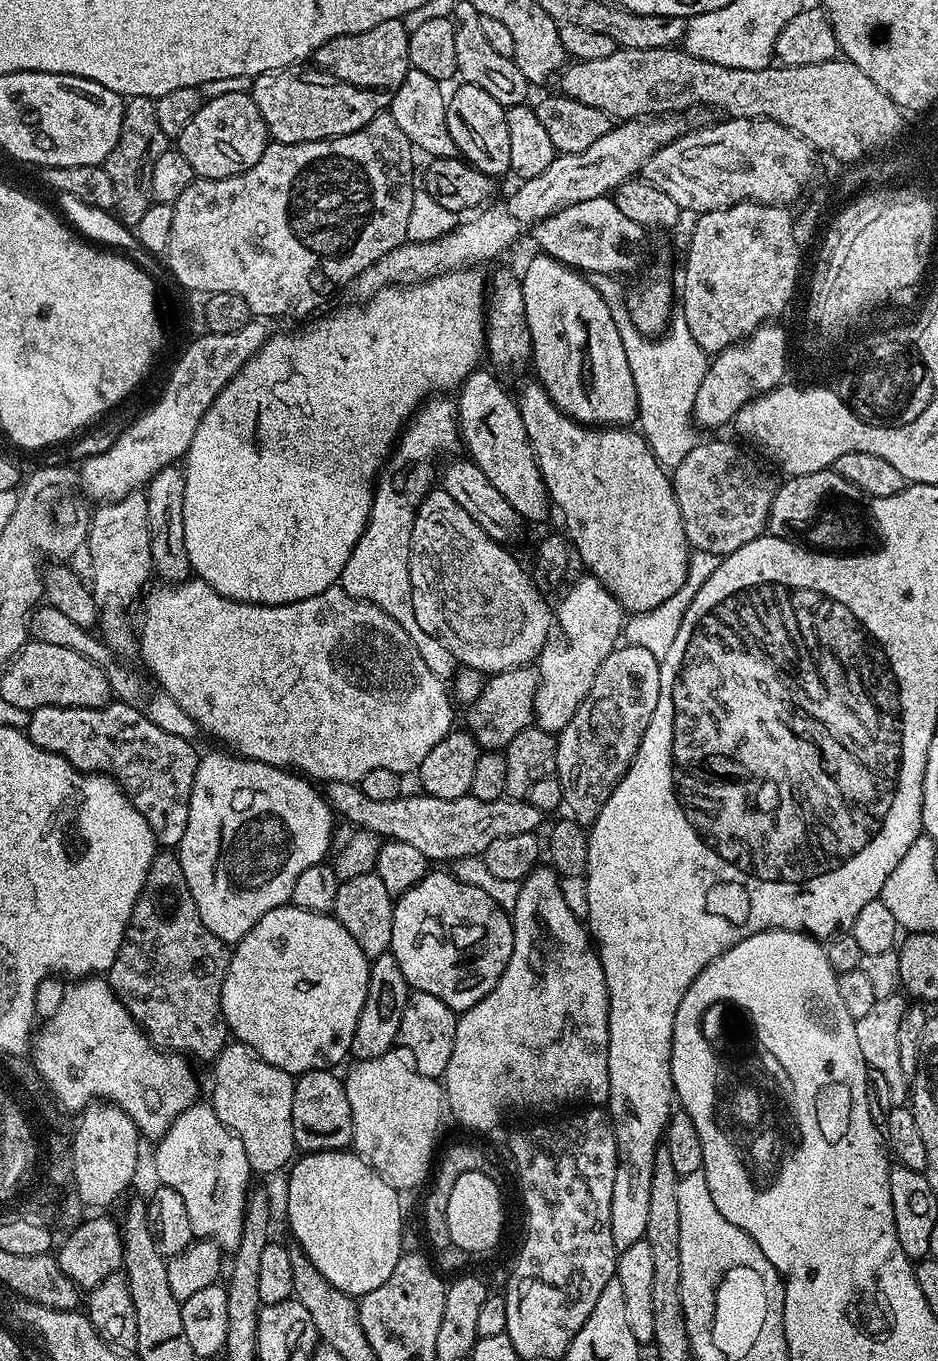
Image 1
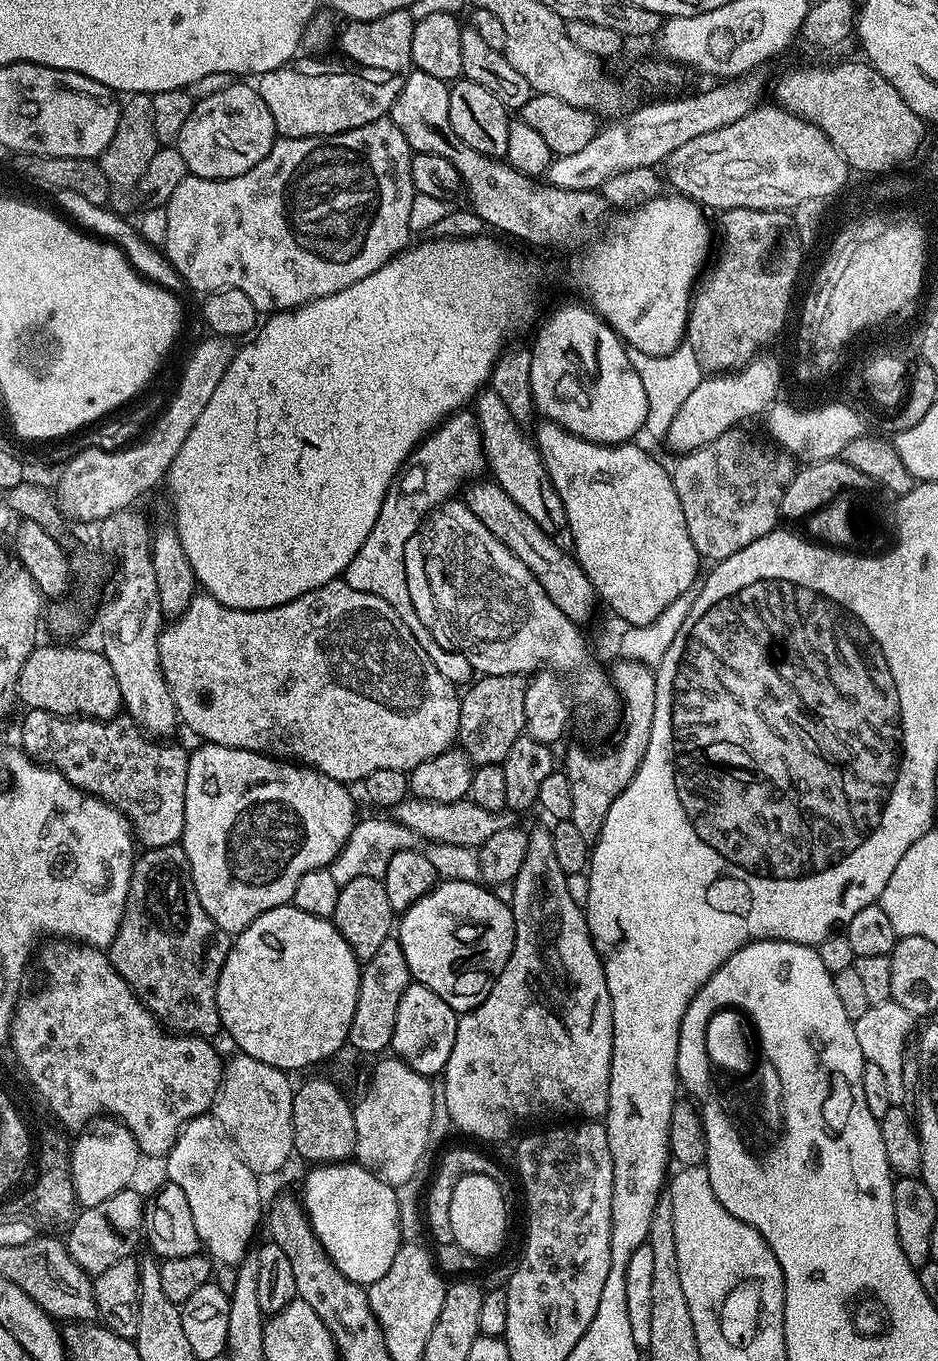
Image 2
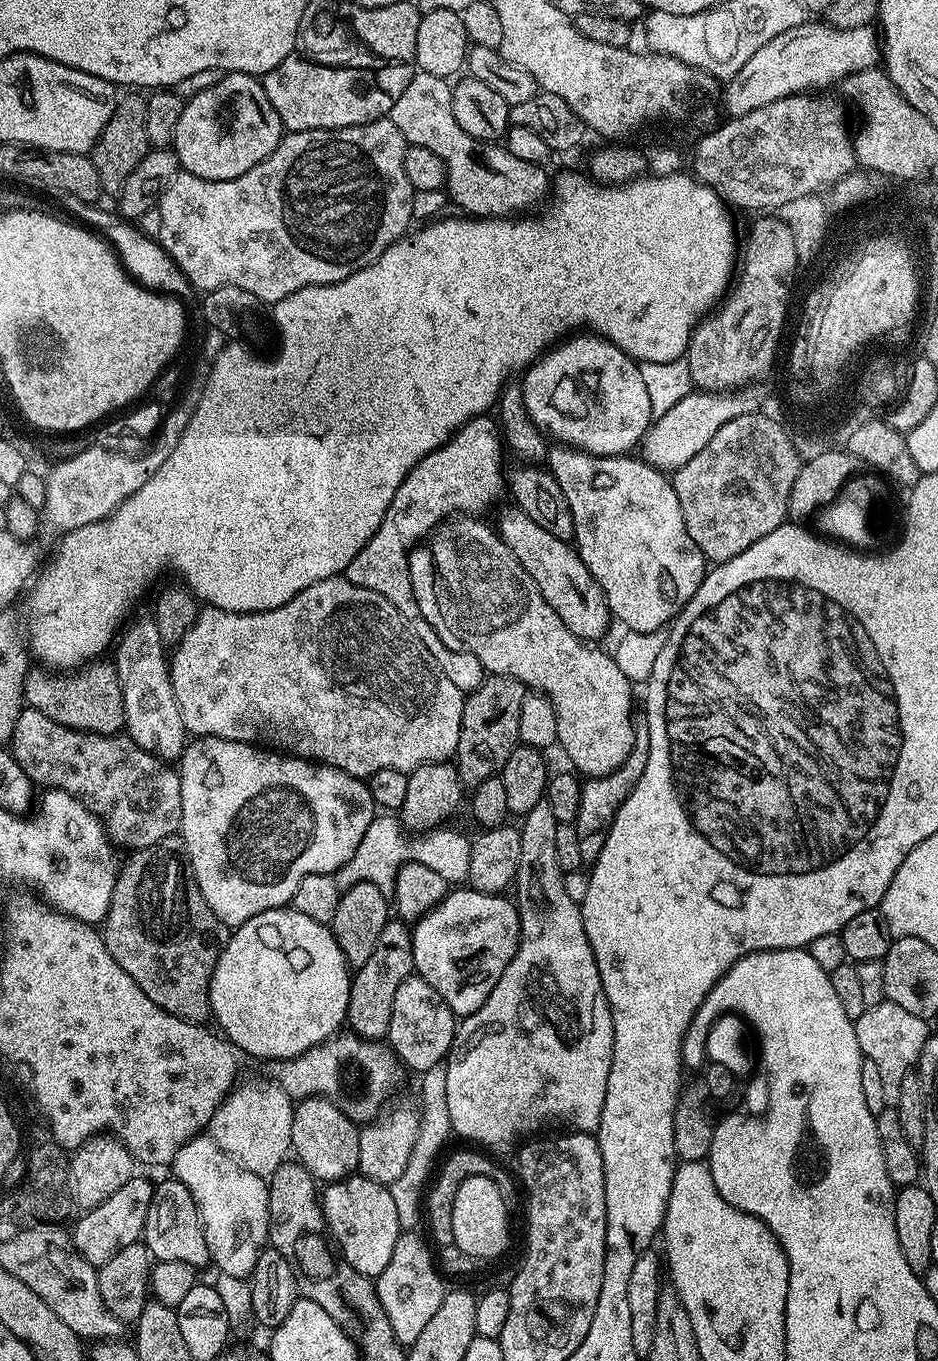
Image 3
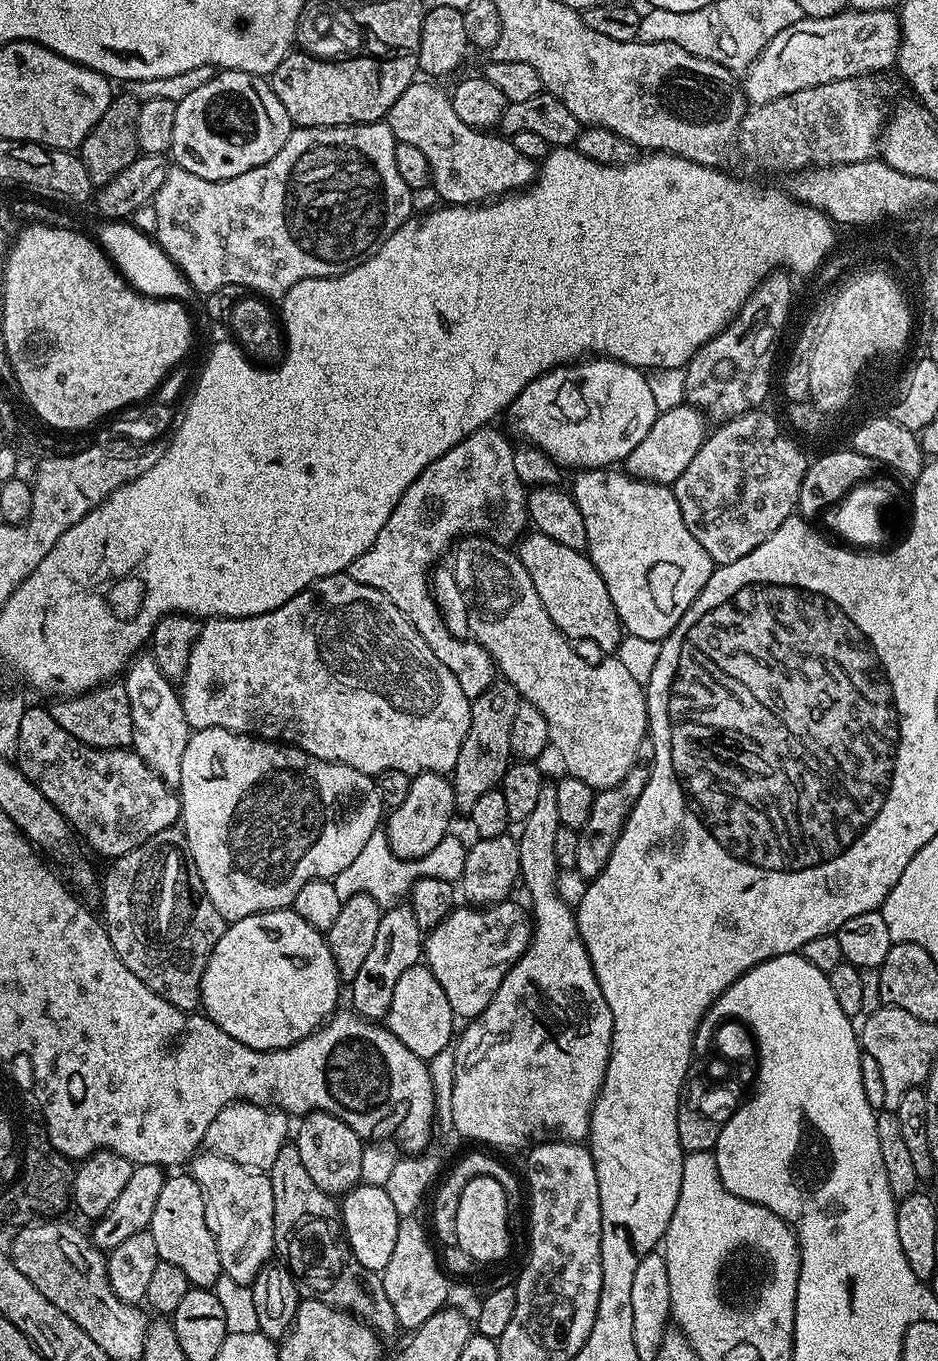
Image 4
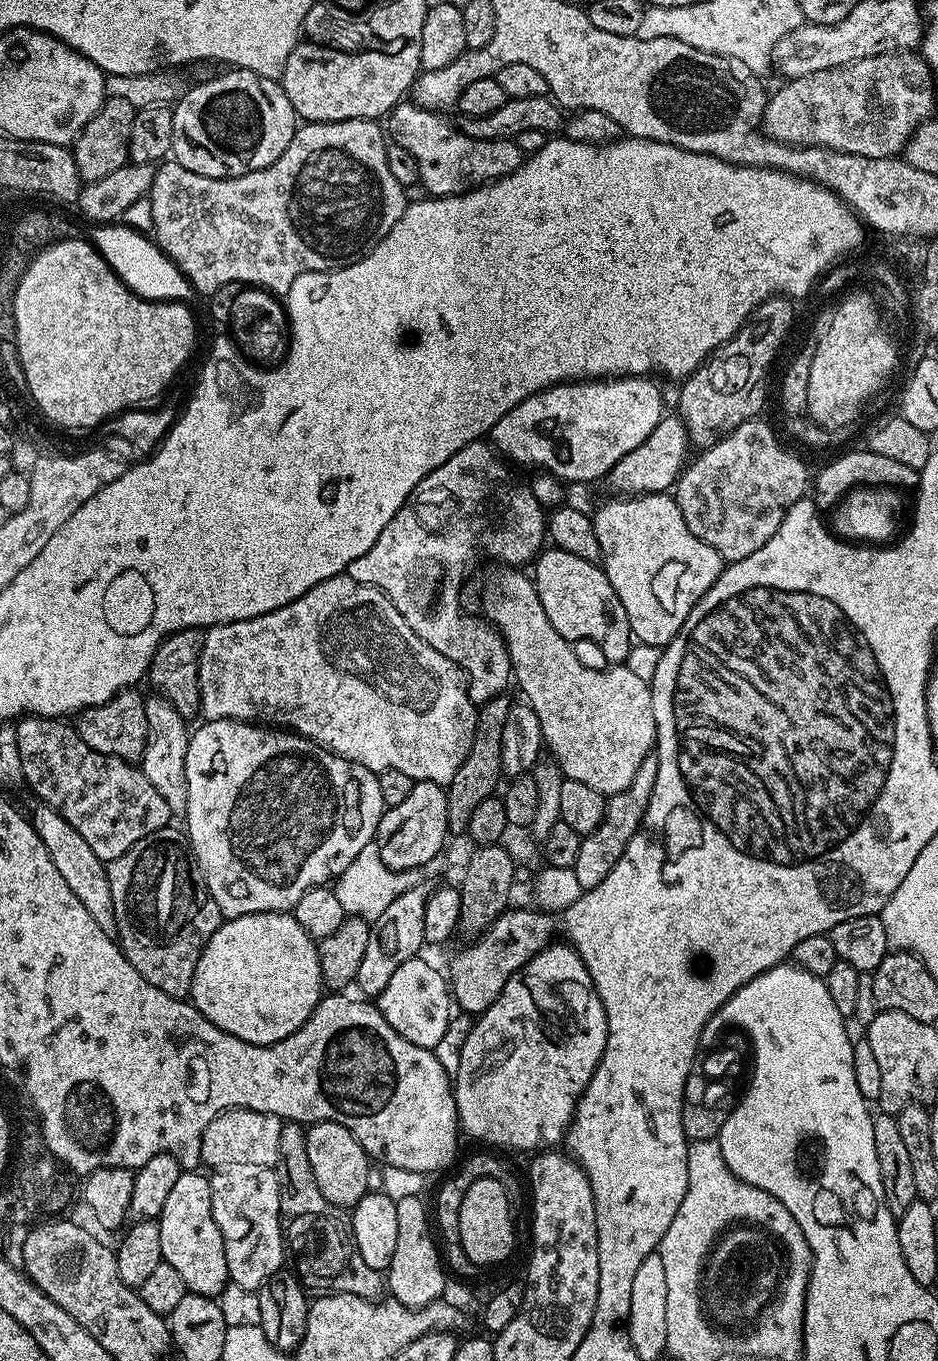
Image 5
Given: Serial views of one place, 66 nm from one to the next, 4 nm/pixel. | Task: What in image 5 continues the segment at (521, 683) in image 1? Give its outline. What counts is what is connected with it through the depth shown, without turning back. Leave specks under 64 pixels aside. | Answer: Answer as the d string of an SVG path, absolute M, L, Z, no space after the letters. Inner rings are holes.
M507 695L495 696L490 702L479 705L470 754L466 754L466 762L458 766L458 772L446 786L447 824L453 835L463 835L467 831L475 808L497 791L495 788L499 780L502 780L502 726L506 726L506 714L510 714L513 706L513 701L508 699Z

